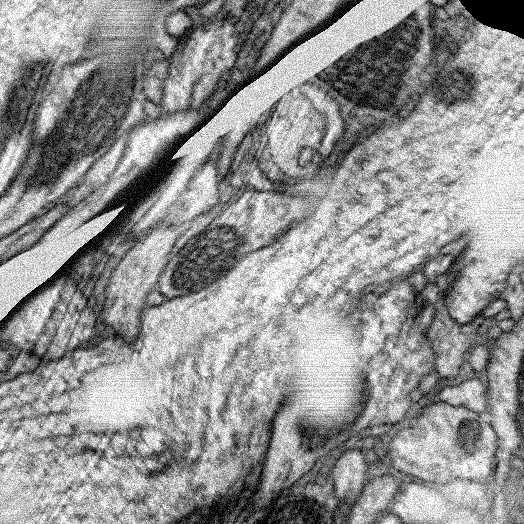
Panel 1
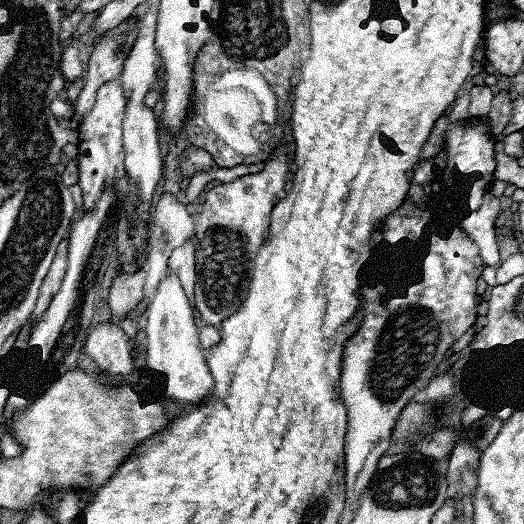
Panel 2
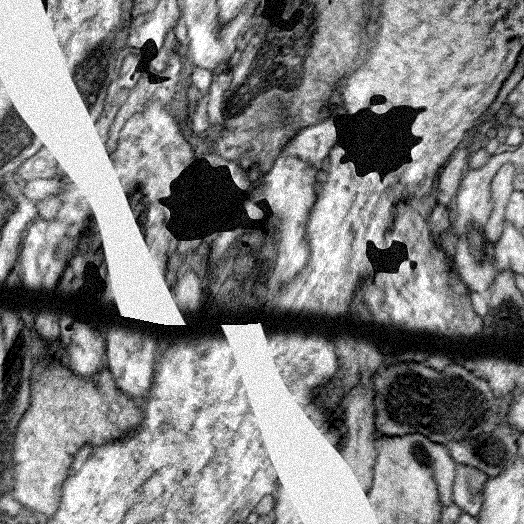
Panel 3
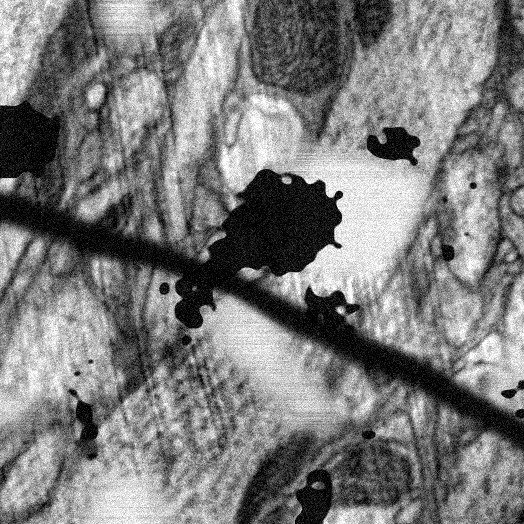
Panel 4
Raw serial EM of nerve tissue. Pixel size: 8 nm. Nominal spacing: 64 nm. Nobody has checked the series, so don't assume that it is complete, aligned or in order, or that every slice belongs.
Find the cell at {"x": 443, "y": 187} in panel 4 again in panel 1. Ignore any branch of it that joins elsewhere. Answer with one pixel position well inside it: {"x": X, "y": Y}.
{"x": 478, "y": 275}

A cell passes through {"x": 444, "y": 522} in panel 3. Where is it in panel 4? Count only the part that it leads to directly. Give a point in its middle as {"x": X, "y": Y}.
{"x": 413, "y": 512}

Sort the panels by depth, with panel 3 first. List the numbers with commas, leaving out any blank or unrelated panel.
3, 2, 1, 4

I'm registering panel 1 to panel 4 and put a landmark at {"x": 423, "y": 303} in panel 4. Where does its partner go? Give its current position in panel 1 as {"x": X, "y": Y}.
{"x": 416, "y": 321}

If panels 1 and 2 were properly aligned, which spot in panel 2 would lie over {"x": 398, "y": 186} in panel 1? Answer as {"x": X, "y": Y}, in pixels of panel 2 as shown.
{"x": 343, "y": 126}

